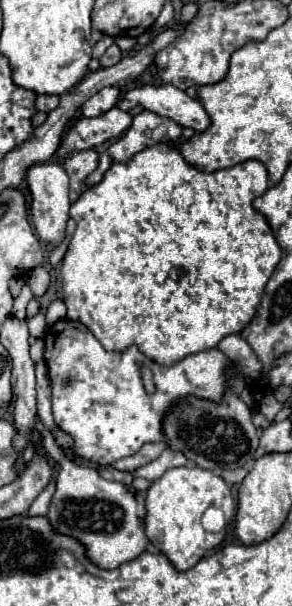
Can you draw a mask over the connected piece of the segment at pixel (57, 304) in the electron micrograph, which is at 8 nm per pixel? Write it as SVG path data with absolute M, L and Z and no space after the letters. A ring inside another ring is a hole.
M63 300L51 302L49 308L47 308L47 324L51 326L57 320L63 320L63 318L65 318L65 304L63 304Z

